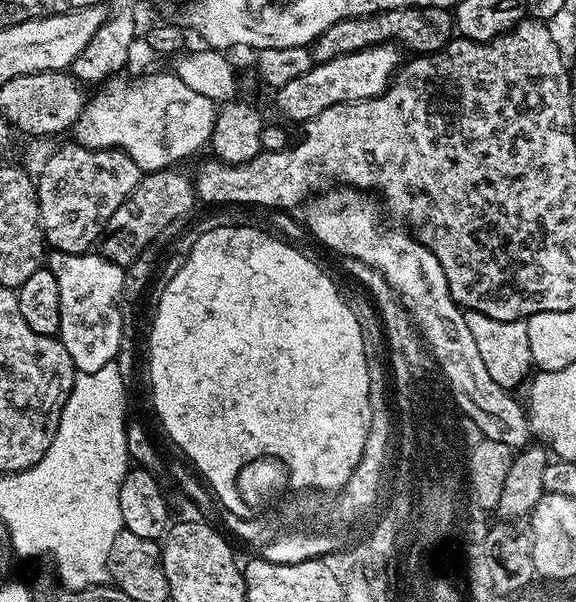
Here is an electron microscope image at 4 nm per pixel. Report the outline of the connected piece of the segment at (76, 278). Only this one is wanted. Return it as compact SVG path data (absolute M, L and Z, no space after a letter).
M55 250L46 256L46 266L58 278L60 331L58 339L74 362L77 373L102 370L115 361L120 340L126 334L124 319L124 268L95 251L66 254Z

